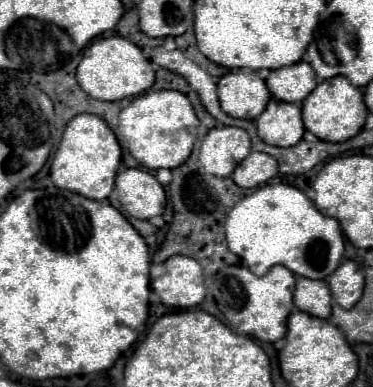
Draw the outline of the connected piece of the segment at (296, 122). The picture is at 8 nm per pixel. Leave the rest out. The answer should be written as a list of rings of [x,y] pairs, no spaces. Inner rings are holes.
[[[271,101],[257,119],[259,137],[277,147],[293,147],[301,141],[305,125],[301,107],[287,101]]]

